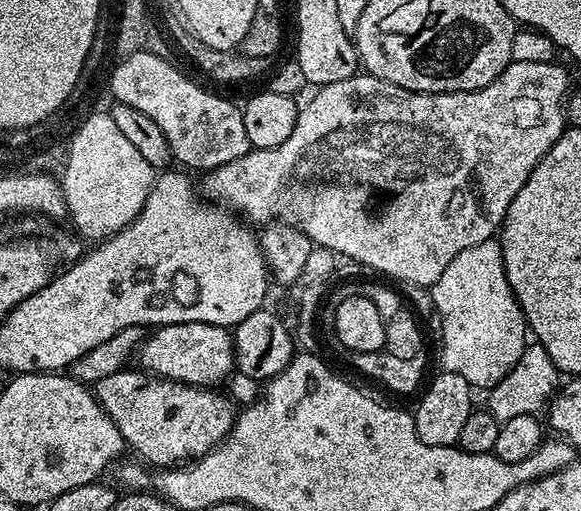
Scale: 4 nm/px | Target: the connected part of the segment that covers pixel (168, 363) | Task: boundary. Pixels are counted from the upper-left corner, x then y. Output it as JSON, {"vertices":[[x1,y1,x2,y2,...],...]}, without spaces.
{"vertices":[[175,323,152,330,139,346,140,368,154,377,178,381,184,385,217,387,234,372,233,334,224,325,211,323]]}

